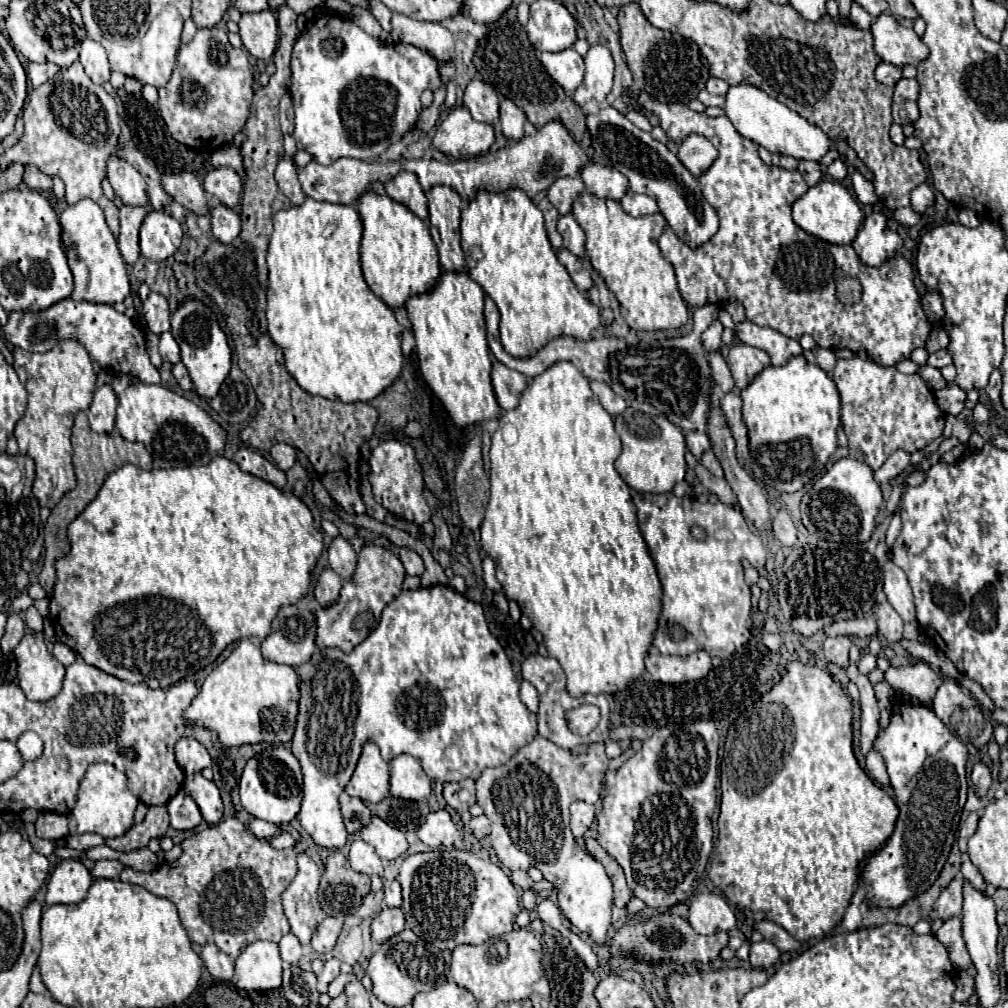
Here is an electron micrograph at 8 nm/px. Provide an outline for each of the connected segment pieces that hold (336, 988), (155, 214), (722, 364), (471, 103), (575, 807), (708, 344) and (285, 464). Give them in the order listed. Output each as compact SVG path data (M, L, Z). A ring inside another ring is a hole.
M340 973L339 976L329 985L327 994L331 999L334 999L343 992L346 983L350 983L350 981L355 980L357 980L357 978L354 973Z
M150 211L140 227L140 249L150 261L164 261L182 243L182 225L162 211Z
M710 353L710 367L712 367L712 373L714 373L714 381L716 381L716 385L724 391L724 393L730 393L730 391L734 391L734 379L732 379L732 375L730 375L730 369L728 369L728 365L726 365L726 361L724 361L724 357L720 355L720 353Z
M472 79L464 91L464 105L470 109L476 121L484 121L488 125L498 123L498 93L492 85L484 83L482 79Z
M572 803L570 807L570 829L576 839L582 839L582 835L590 829L594 821L594 805L590 803Z
M718 319L712 321L712 325L704 331L702 335L702 341L704 341L704 347L706 351L720 351L722 347L722 323Z
M276 443L276 445L272 445L270 455L272 455L272 459L274 459L276 463L282 461L282 467L280 467L282 471L288 471L288 469L294 465L294 461L296 461L296 451L294 451L294 447L290 447L290 445L286 445L286 443Z

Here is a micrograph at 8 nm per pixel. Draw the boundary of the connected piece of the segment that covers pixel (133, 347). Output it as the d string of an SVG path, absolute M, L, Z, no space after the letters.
M62 299L42 311L10 311L2 331L12 345L34 353L50 351L56 341L74 337L84 343L86 351L90 353L90 359L96 361L100 367L108 367L116 373L136 375L144 383L160 383L158 369L152 367L146 353L144 333L136 329L124 313L114 311L110 305Z

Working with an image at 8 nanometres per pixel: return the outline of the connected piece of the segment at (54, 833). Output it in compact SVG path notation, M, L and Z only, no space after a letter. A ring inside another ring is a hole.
M39 813L35 824L37 824L37 828L40 828L40 837L64 839L68 835L68 827L66 827L66 817L64 815Z

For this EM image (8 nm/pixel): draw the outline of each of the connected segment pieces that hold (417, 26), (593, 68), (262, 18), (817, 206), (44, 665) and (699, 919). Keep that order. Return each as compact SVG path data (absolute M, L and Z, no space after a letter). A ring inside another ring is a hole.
M402 13L392 15L392 33L390 37L400 43L412 43L432 51L436 59L454 59L454 33L450 33L440 23L426 23Z
M600 43L590 45L590 49L584 57L584 65L586 65L584 81L576 89L574 101L578 105L588 103L590 99L604 101L604 97L612 89L612 75L614 75L614 59L612 59L610 51Z
M270 9L258 13L242 13L238 27L242 43L252 57L268 61L274 55L278 43L278 25Z
M820 181L816 187L810 187L792 207L792 217L798 227L806 233L832 243L832 245L850 245L862 225L864 213L858 207L858 201L842 187L838 181Z
M26 633L14 649L18 661L18 685L32 701L50 701L62 691L64 665L46 649L44 637Z
M698 893L690 899L688 923L696 933L712 935L716 931L730 931L736 925L736 919L722 895Z

